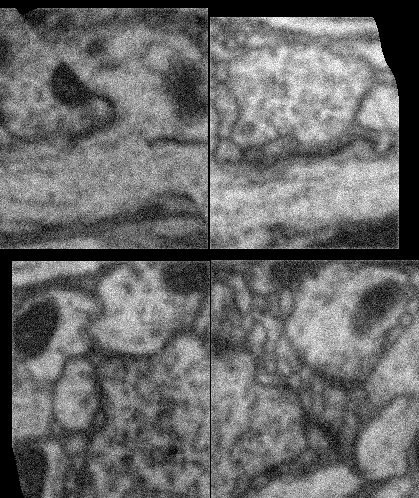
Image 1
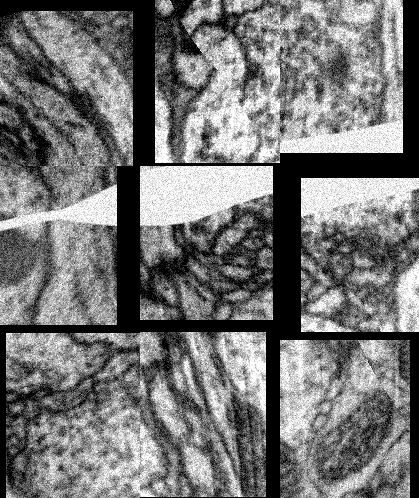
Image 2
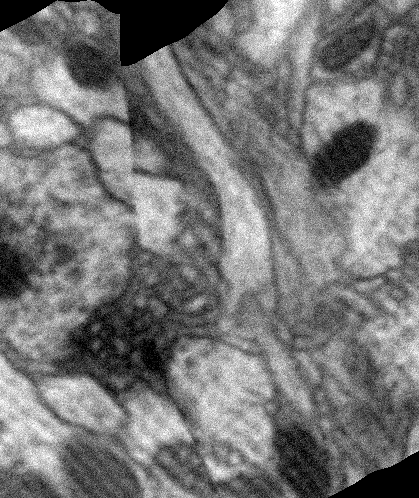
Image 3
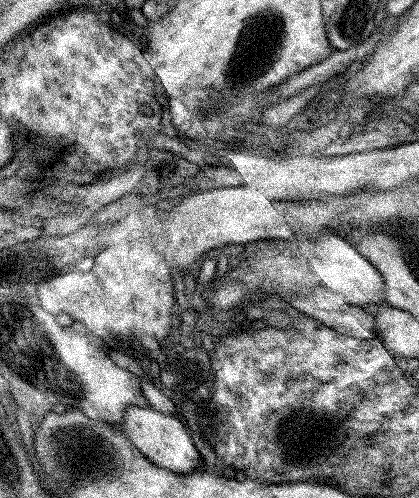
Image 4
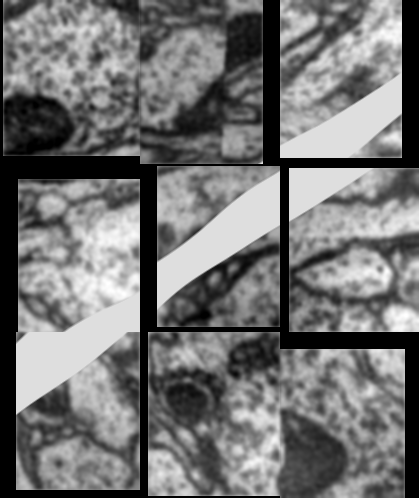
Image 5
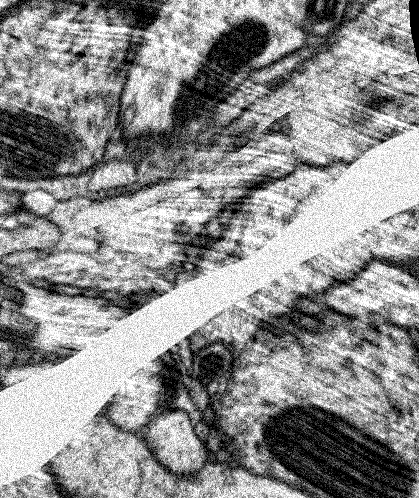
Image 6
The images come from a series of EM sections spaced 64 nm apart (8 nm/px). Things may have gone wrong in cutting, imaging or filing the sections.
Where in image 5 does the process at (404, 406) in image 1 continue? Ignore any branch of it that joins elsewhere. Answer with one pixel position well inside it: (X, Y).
(158, 473)

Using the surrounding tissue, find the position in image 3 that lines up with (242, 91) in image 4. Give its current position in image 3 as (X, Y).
(311, 182)

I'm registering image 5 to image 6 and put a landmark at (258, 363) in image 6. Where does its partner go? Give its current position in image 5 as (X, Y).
(252, 404)

